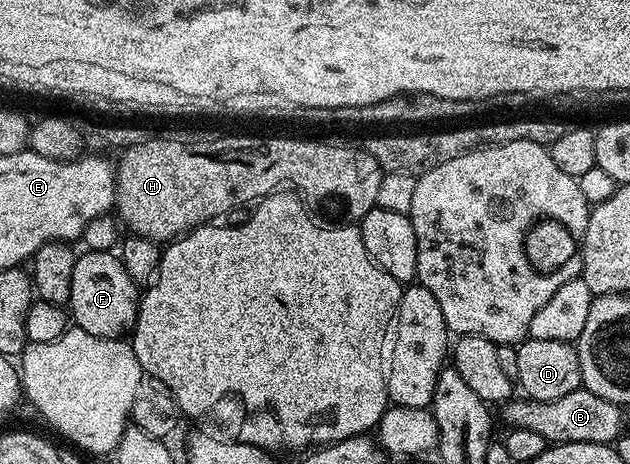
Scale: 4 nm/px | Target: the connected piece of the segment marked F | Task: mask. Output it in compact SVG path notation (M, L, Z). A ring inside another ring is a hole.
M83 251L75 259L68 312L73 323L88 330L88 334L113 340L125 337L133 329L134 320L138 317L139 299L139 285L134 283L128 270L124 270L121 259L113 251Z

